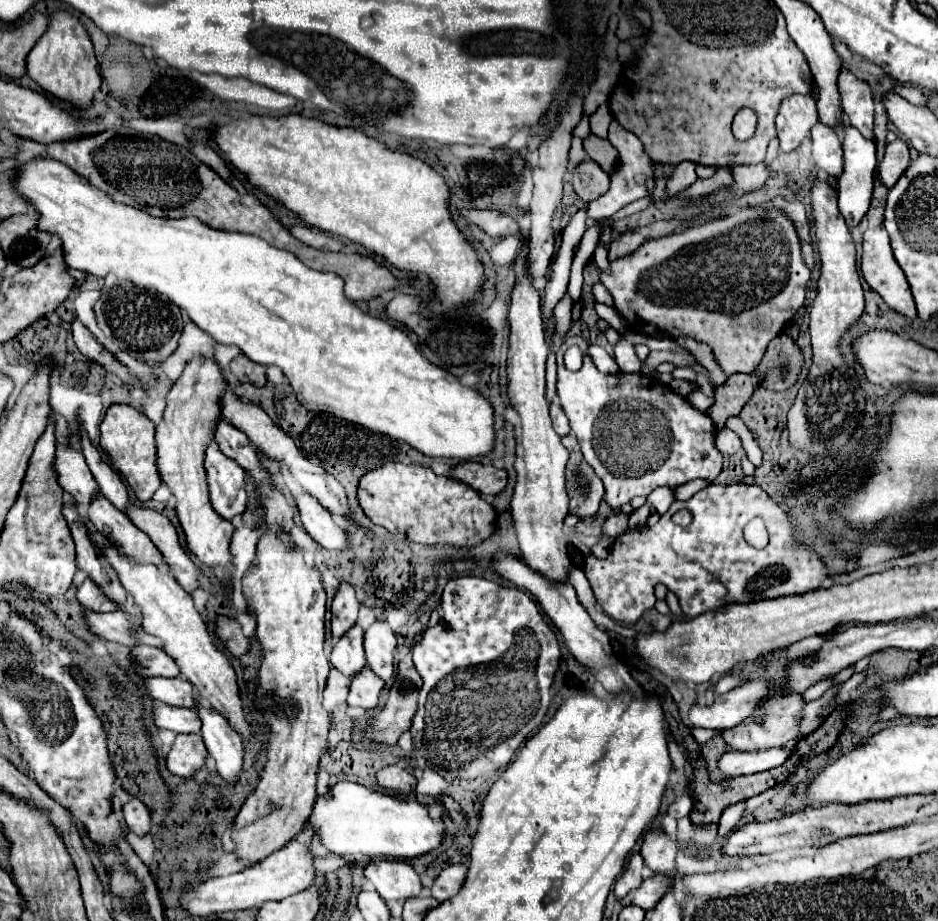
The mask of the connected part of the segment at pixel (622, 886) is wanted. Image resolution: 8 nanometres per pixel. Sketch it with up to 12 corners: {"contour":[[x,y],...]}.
{"contour":[[632,853],[614,883],[618,899],[640,885],[644,867],[640,853]]}

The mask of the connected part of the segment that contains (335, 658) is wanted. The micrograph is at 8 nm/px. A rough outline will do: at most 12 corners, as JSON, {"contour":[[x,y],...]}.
{"contour":[[356,623],[334,645],[330,663],[344,675],[364,665],[362,627]]}

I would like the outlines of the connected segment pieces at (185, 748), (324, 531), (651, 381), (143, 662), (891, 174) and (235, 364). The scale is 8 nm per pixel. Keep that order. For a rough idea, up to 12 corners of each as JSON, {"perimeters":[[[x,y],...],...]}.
{"perimeters":[[[198,733],[178,735],[166,757],[174,775],[204,767],[206,747]],[[310,495],[298,497],[302,525],[328,551],[348,551],[348,535]],[[584,355],[556,392],[620,509],[656,487],[714,481],[706,413],[656,377]],[[132,647],[140,677],[178,677],[180,669],[158,647]],[[908,143],[886,145],[878,175],[892,187],[908,169]],[[244,355],[230,363],[240,383],[262,387],[264,367]]]}

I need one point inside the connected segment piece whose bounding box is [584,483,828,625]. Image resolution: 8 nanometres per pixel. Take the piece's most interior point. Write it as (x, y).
(707, 564)

